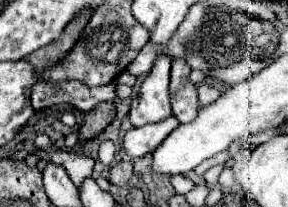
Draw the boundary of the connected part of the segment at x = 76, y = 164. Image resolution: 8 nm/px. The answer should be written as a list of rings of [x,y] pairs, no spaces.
[[[38,134],[34,144],[39,149],[45,149],[53,162],[59,162],[69,170],[69,176],[77,184],[77,188],[81,188],[81,182],[87,176],[93,174],[95,160],[91,156],[85,156],[85,154],[79,154],[79,152],[71,152],[71,150],[61,151],[54,146],[53,142],[45,134]]]

